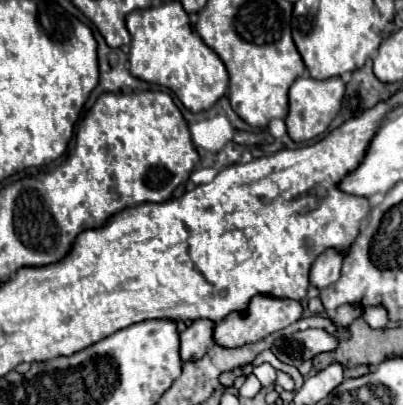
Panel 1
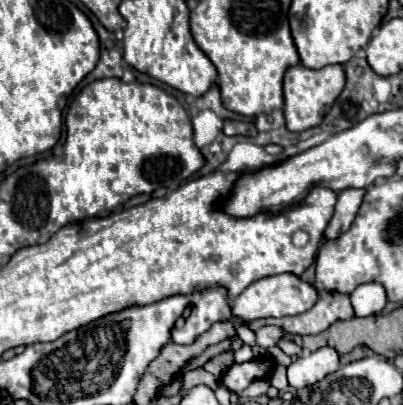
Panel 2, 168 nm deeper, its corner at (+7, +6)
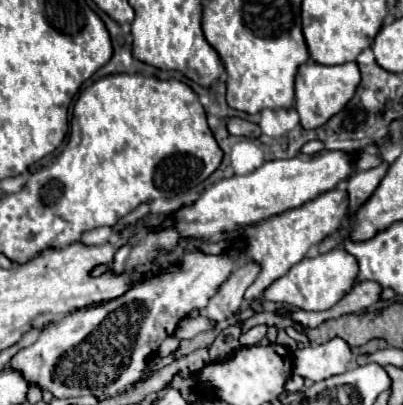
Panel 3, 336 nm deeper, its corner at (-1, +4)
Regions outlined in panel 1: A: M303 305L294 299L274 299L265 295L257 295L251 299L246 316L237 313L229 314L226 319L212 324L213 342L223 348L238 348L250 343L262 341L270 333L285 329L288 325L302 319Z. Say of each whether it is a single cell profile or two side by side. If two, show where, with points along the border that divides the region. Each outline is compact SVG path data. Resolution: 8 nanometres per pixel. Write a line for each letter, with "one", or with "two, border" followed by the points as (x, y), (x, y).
A: one

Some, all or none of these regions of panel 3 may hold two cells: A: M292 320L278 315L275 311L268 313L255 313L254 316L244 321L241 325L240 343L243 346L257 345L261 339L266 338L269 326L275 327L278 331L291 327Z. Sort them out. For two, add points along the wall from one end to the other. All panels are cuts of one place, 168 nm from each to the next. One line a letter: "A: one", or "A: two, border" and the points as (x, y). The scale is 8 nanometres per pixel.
A: two, border (268, 326), (263, 323), (256, 324), (241, 334)

